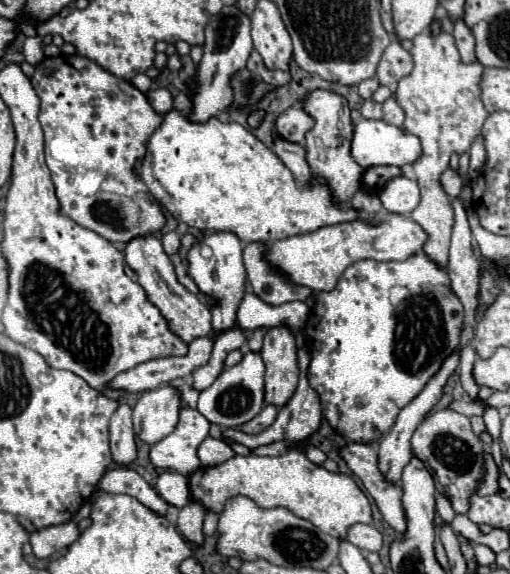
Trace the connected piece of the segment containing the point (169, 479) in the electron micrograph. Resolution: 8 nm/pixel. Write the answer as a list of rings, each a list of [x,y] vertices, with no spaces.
[[[164,471],[158,477],[156,483],[156,491],[160,493],[160,497],[174,505],[174,507],[184,507],[190,503],[190,487],[188,487],[188,479],[176,471]]]

